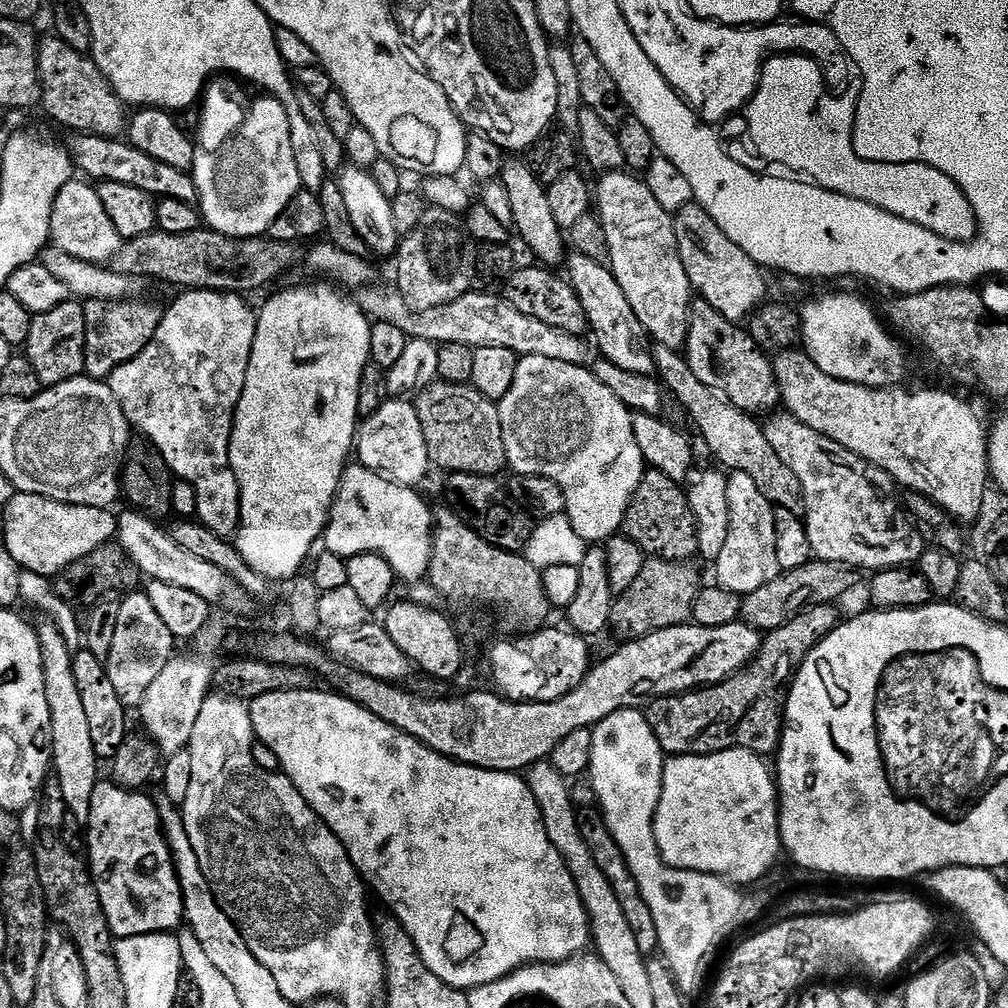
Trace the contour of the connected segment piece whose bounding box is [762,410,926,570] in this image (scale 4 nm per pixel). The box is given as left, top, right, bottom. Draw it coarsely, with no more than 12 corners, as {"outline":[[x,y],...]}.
{"outline":[[786,410],[794,470],[815,559],[915,565],[926,545],[882,469]]}

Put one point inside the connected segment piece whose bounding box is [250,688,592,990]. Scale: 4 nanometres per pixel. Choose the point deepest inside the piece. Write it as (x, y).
(460, 854)

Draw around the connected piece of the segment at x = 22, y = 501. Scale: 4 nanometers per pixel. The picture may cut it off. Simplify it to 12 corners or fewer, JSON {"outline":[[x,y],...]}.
{"outline":[[16,492],[6,550],[56,578],[115,537],[107,508]]}

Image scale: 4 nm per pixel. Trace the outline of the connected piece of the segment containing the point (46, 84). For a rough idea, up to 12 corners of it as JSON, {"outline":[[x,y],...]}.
{"outline":[[39,41],[40,104],[73,133],[116,138],[126,105],[91,55]]}

